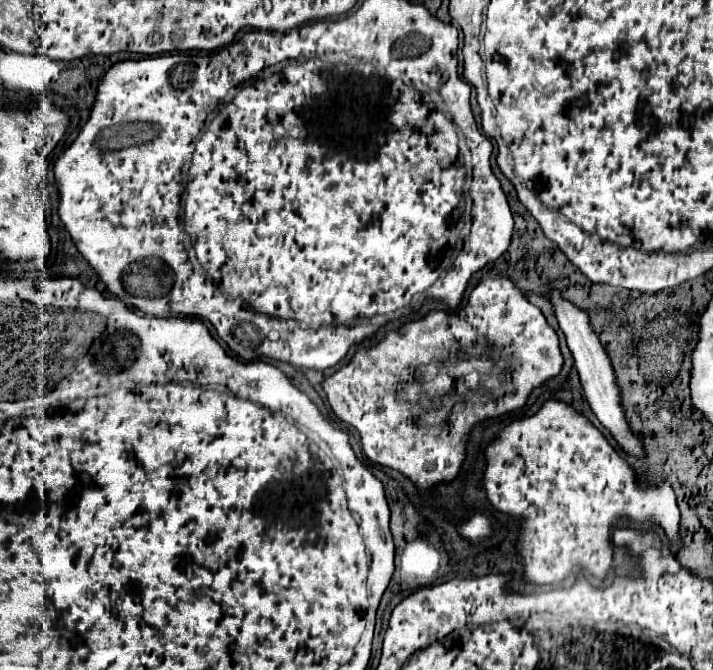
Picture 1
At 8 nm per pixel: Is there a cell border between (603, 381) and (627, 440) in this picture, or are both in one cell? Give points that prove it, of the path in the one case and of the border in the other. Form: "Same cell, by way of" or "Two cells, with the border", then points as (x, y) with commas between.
Same cell, by way of (612, 410)

